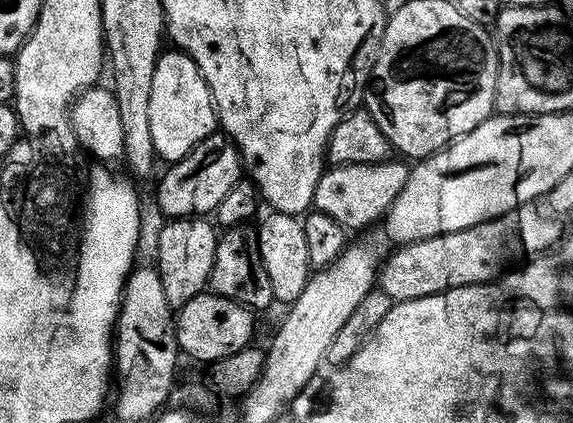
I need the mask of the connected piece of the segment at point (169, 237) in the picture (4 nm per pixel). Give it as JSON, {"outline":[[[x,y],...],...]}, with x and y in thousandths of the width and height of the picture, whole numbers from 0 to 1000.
{"outline":[[[354,511],[311,513],[288,520],[284,527],[288,532],[279,541],[279,563],[272,570],[269,634],[283,660],[290,716],[302,726],[316,726],[365,681],[363,652],[373,631],[380,551],[372,525]]]}

